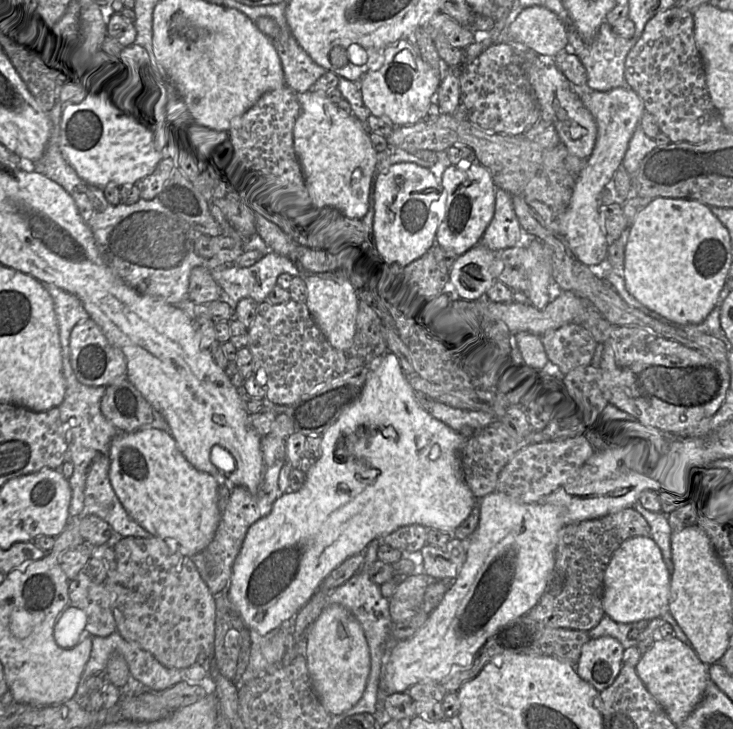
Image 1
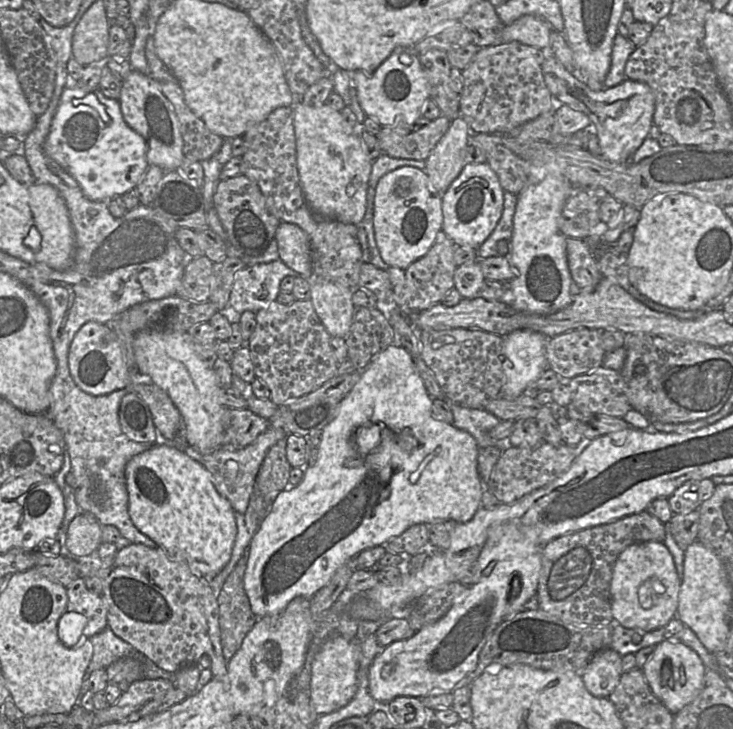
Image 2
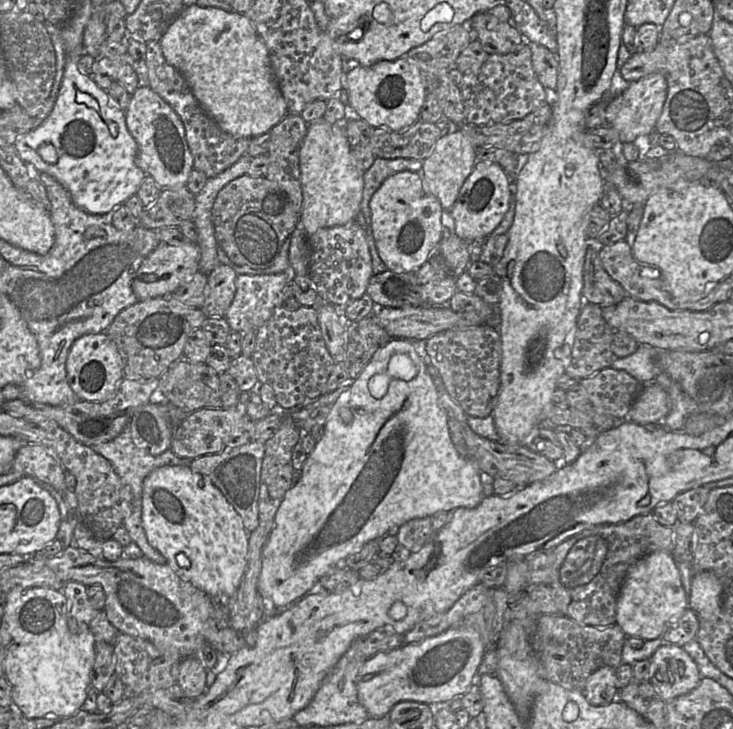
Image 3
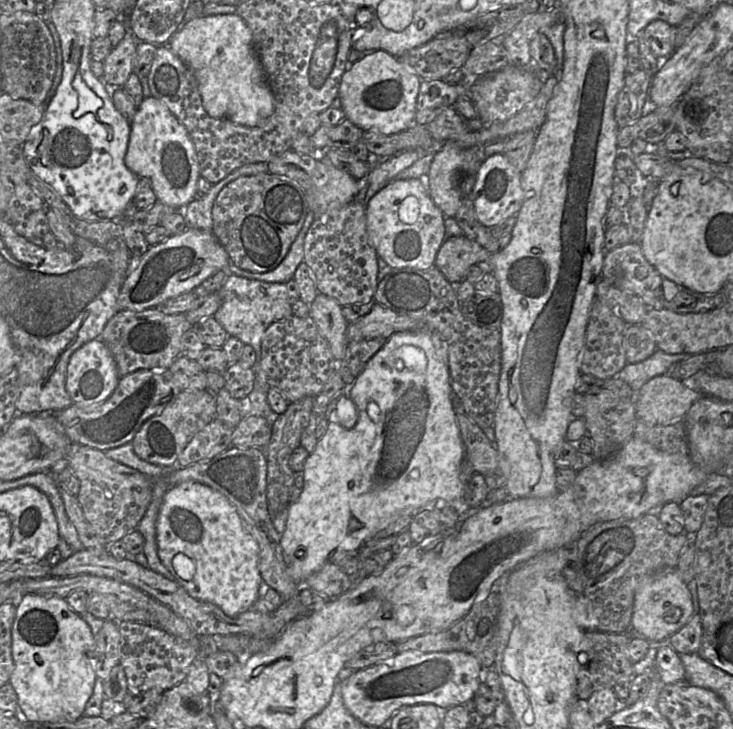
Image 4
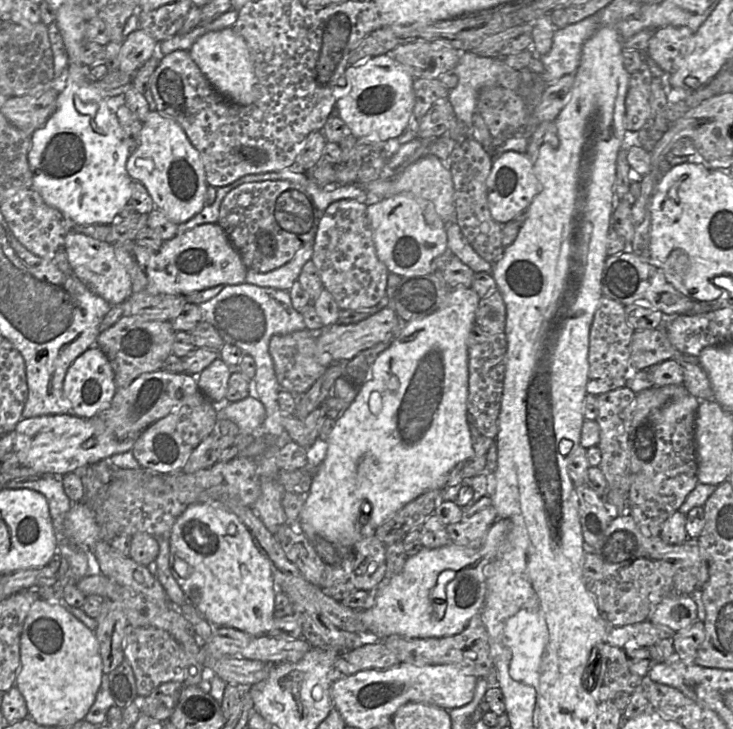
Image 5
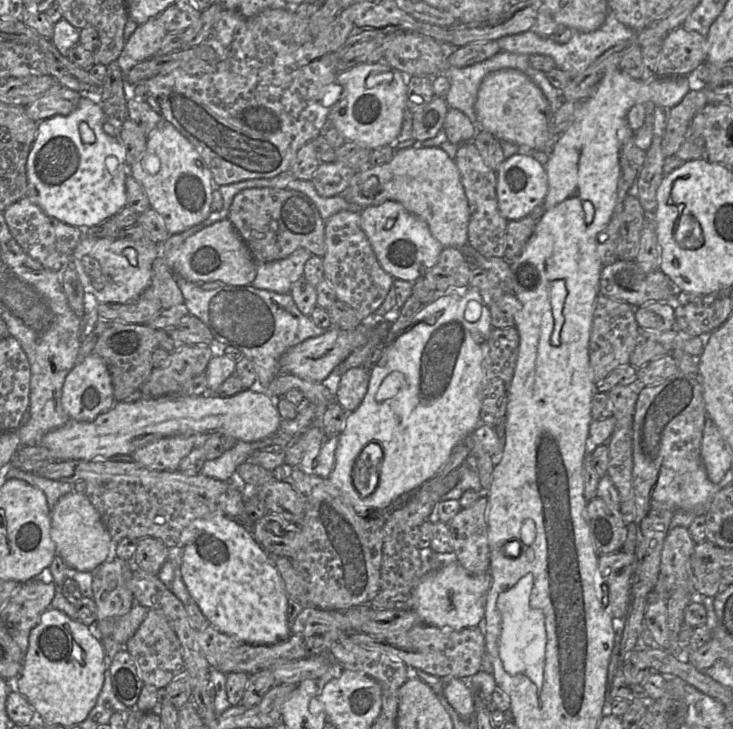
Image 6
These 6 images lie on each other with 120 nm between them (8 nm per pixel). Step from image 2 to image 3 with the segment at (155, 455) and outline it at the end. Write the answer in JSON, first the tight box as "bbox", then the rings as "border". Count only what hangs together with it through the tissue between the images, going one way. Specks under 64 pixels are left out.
{"bbox":[142,464,249,602],"border":[[[187,464],[165,465],[153,470],[145,477],[142,485],[142,526],[149,544],[166,559],[166,564],[181,579],[190,582],[211,598],[218,598],[222,602],[226,602],[228,597],[236,593],[247,567],[249,532],[246,530],[240,515],[207,476],[192,471]]]}

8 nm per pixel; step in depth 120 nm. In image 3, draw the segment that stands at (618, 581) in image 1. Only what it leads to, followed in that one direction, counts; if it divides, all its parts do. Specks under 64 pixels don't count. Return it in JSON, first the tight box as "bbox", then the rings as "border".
{"bbox":[616,551,688,640],"border":[[[655,551],[628,569],[617,598],[616,624],[627,637],[654,640],[663,637],[688,608],[688,596],[673,554]]]}

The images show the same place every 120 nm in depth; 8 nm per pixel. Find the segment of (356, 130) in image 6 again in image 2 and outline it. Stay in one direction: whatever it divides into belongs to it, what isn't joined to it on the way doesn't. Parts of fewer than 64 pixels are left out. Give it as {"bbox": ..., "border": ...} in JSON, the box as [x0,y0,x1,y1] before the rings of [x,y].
{"bbox":[354,47,430,127],"border":[[[396,47],[375,71],[367,73],[358,70],[354,74],[358,100],[363,112],[382,127],[410,126],[422,116],[422,105],[430,97],[429,84],[413,47]]]}

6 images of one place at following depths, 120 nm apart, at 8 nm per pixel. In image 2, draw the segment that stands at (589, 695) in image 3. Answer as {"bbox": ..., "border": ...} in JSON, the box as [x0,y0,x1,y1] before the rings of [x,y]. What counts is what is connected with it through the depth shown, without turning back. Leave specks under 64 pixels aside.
{"bbox":[582,647,622,698],"border":[[[607,647],[593,655],[582,679],[593,696],[608,698],[619,684],[622,673],[622,656]]]}

